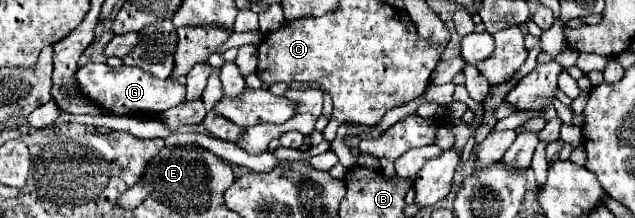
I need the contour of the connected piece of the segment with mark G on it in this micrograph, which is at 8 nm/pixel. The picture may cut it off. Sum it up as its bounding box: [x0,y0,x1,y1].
[78,63,186,115]

